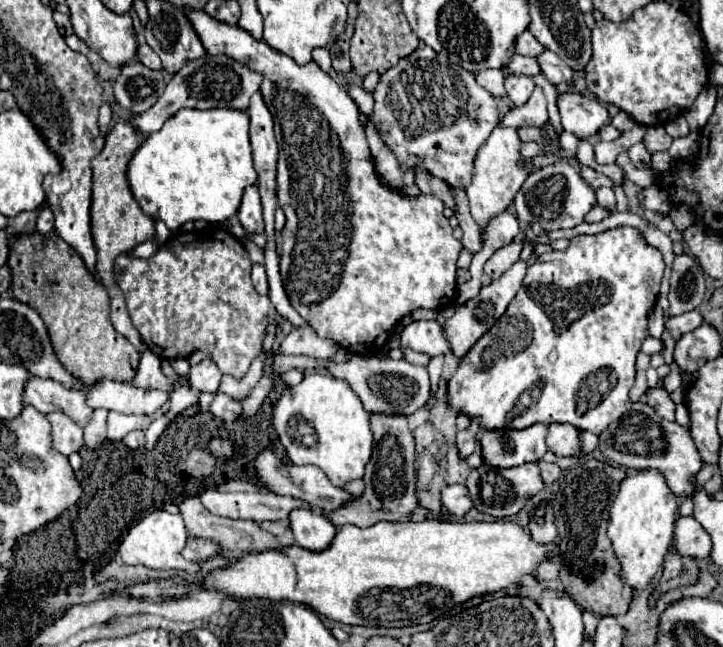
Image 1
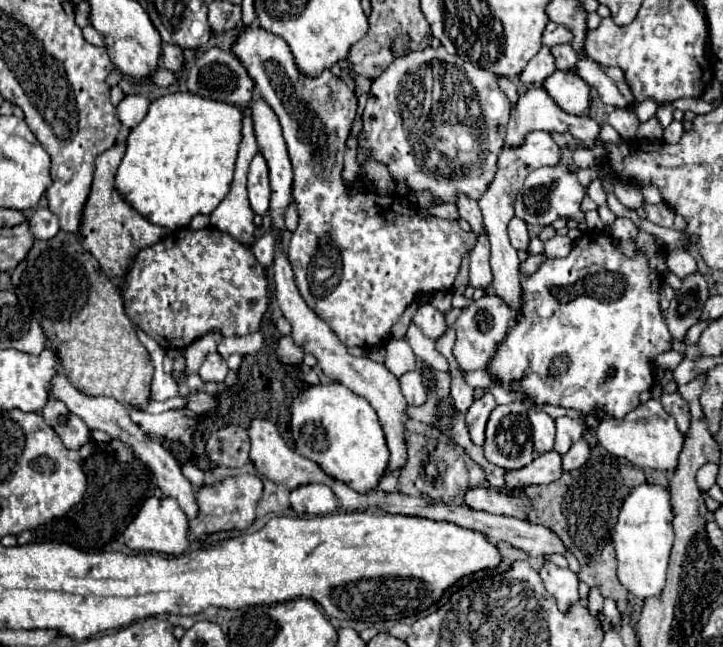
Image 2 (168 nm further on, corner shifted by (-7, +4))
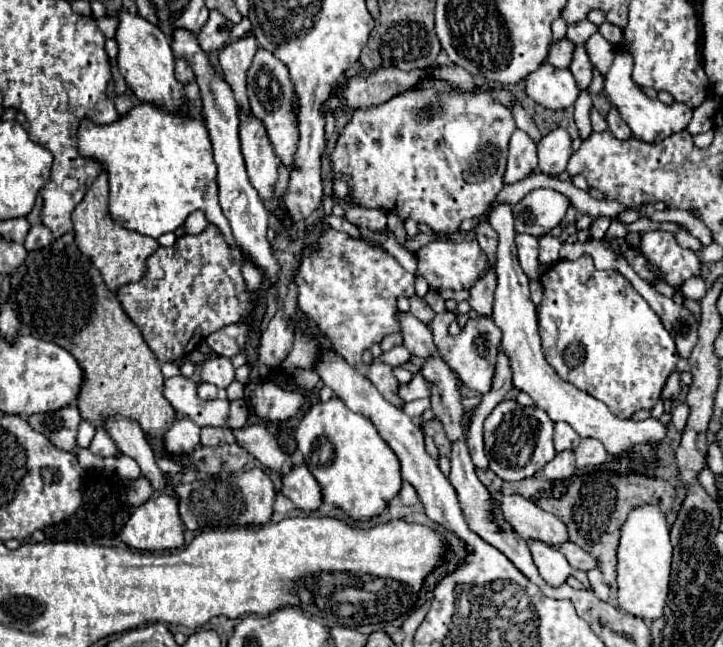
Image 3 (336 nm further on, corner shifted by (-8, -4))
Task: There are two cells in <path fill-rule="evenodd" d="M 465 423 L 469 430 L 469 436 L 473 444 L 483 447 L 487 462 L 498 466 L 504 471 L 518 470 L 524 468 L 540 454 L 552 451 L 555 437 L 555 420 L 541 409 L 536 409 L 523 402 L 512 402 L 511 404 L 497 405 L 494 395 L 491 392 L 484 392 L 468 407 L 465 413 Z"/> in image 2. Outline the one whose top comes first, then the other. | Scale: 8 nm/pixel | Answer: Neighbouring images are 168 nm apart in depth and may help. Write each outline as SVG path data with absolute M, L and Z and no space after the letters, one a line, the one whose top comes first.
M484 392L468 407L465 413L465 423L473 444L483 447L485 441L485 428L488 418L497 403L491 392Z
M521 401L496 405L485 428L483 451L486 461L504 471L524 468L540 454L552 451L556 433L554 423L549 414Z

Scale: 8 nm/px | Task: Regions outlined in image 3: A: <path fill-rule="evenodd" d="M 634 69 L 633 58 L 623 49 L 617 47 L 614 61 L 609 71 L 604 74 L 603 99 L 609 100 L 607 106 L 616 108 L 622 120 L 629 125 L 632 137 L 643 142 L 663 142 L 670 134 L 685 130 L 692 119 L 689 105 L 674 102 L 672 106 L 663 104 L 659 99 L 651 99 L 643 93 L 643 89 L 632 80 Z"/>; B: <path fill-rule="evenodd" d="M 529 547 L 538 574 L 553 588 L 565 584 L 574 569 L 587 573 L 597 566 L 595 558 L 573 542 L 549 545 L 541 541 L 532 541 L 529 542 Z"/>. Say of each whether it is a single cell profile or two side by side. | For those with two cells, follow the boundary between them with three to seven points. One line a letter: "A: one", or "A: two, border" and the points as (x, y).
A: one
B: two, border (554, 545), (564, 557), (573, 569)

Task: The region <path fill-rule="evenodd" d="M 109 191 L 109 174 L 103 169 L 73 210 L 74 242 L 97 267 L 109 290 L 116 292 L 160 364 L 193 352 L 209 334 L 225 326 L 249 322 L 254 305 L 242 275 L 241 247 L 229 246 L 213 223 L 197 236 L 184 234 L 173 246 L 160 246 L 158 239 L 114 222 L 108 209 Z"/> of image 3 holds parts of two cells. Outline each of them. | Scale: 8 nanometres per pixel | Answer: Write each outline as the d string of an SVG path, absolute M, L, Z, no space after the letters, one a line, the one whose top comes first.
M103 169L73 210L72 223L78 250L91 259L109 290L116 292L120 286L137 283L143 278L147 270L147 258L160 245L158 239L128 230L114 222L108 209L109 191L109 174Z
M213 223L197 236L184 234L177 238L173 246L159 246L156 252L146 260L146 272L137 283L120 286L117 298L130 320L136 324L143 335L143 340L160 364L175 361L193 352L205 341L205 338L225 326L233 323L249 322L253 316L254 305L250 299L247 283L243 279L243 251L241 247L233 248L227 244L221 230Z

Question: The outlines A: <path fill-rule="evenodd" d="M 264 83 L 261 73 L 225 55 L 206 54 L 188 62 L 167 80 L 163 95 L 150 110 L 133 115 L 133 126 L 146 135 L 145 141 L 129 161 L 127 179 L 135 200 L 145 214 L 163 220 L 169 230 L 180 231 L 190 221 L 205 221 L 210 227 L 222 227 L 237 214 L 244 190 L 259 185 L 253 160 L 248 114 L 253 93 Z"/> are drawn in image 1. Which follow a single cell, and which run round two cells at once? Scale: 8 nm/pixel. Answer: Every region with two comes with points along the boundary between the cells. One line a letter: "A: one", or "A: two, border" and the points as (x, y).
A: two, border (245, 109), (233, 107), (213, 107), (209, 109), (183, 108), (156, 132), (146, 135)

